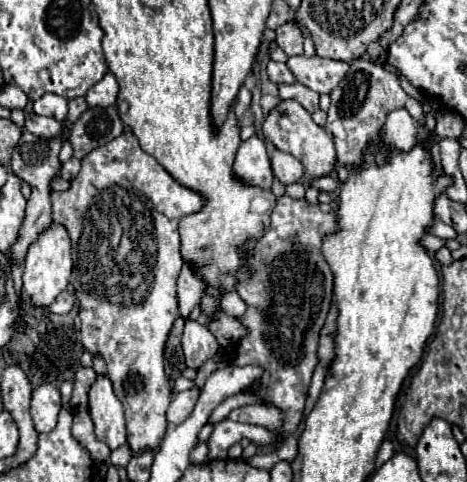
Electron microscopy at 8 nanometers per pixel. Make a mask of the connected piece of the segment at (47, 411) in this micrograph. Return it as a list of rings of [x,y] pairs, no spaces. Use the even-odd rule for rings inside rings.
[[[42,383],[32,391],[30,415],[34,421],[34,429],[38,433],[50,433],[54,429],[60,405],[60,391],[50,383]]]

